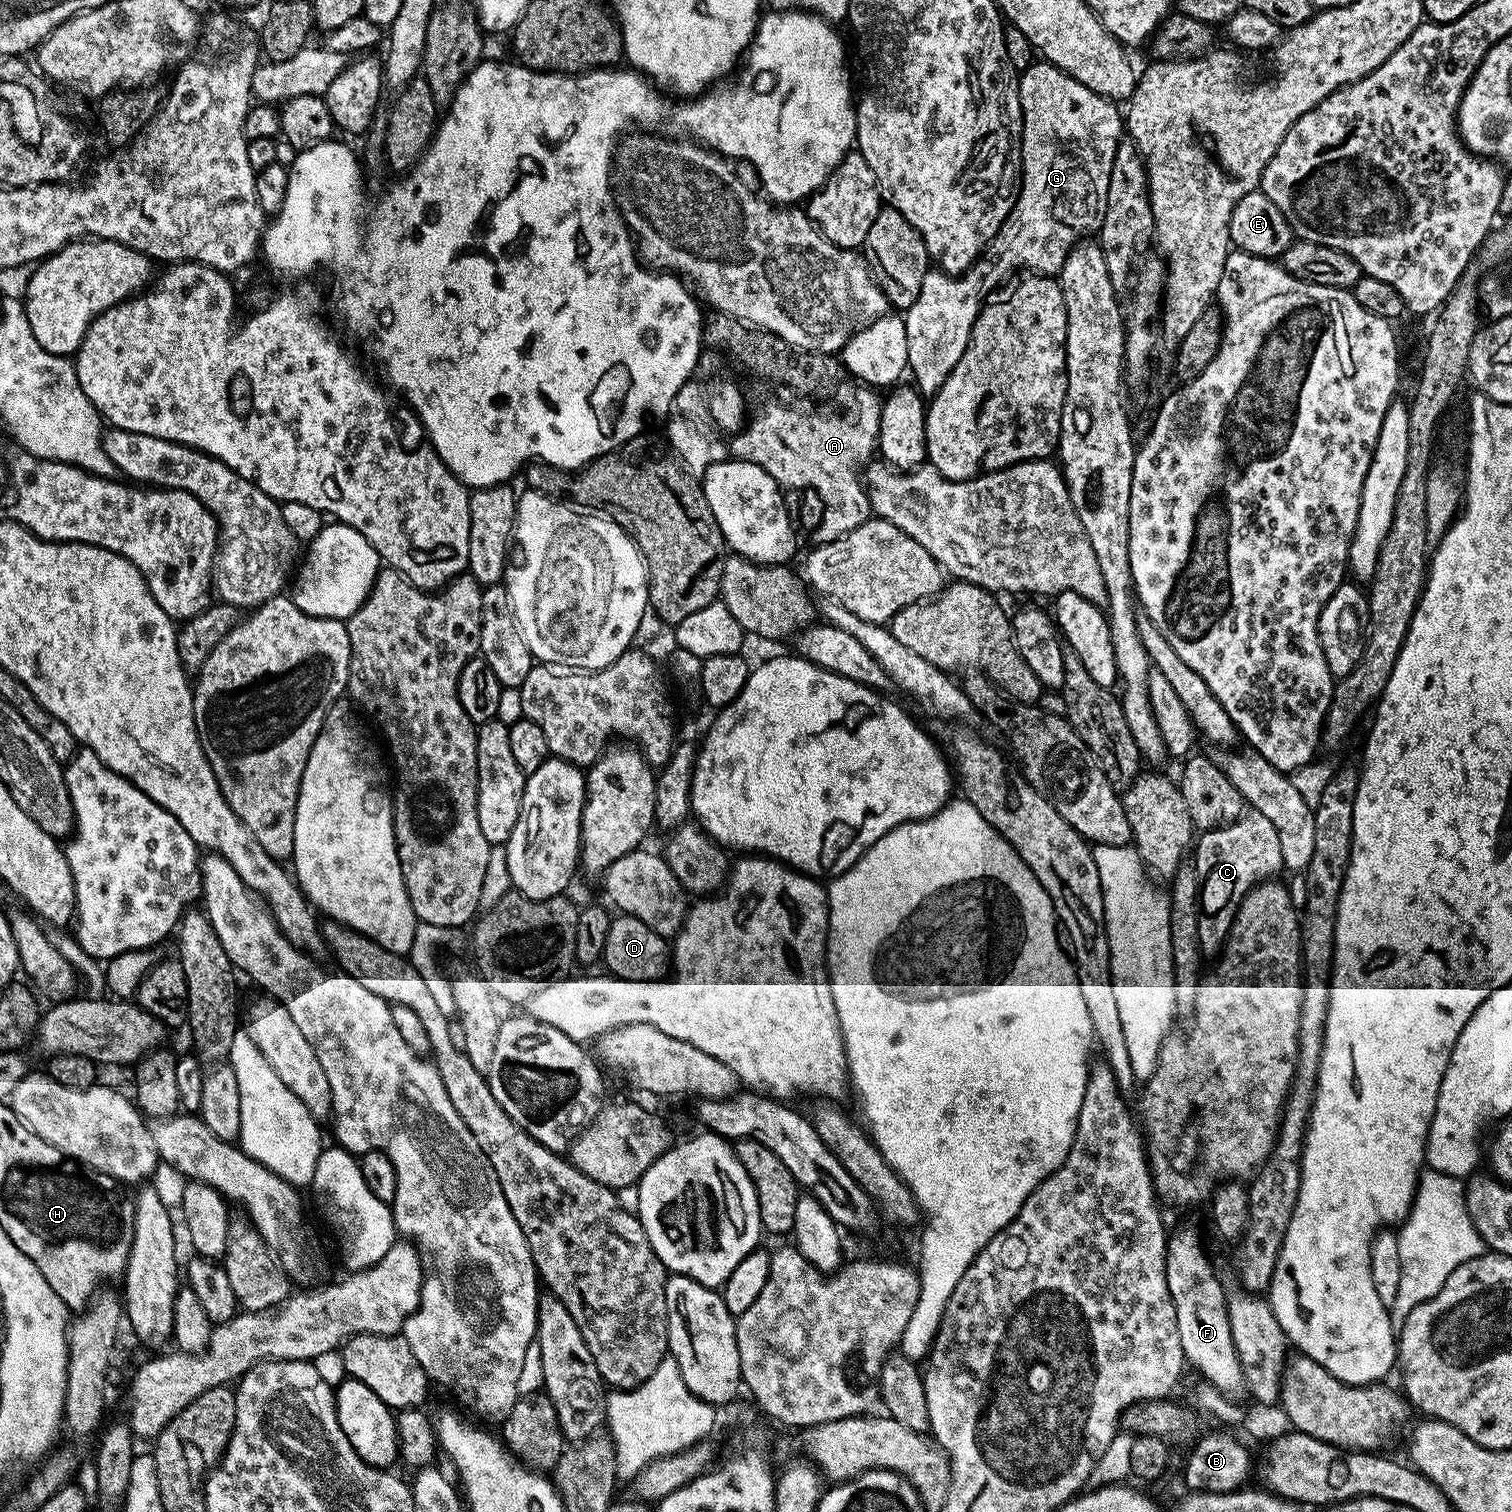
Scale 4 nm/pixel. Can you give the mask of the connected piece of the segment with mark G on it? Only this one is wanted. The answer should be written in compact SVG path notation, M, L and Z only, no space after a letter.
M1033 62L1019 73L1018 79L1024 122L1018 145L1018 168L1022 175L1016 205L971 268L959 274L927 272L918 298L902 316L906 326L907 371L910 376L912 372L915 387L926 398L935 396L954 366L958 366L976 315L997 288L1021 270L1059 273L1072 247L1081 243L1087 232L1099 233L1104 221L1110 170L1126 128L1121 109L1119 112L1113 101L1094 94L1094 90L1047 62Z

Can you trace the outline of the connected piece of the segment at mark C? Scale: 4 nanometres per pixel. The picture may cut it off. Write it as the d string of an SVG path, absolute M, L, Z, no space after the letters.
M1248 810L1234 823L1203 833L1195 841L1194 856L1195 852L1196 873L1200 875L1198 942L1201 953L1216 954L1223 949L1244 895L1257 884L1273 879L1276 871L1284 868L1282 846L1278 846L1278 830L1274 830L1270 818Z

